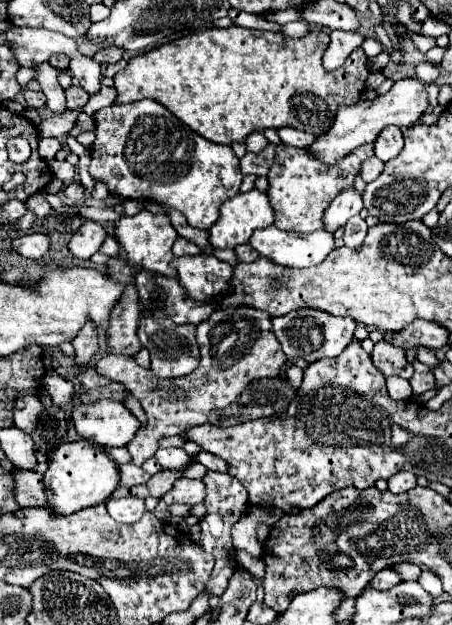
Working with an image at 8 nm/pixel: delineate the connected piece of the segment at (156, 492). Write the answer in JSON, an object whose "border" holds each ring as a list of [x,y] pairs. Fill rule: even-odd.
{"border":[[[161,470],[157,472],[155,476],[151,476],[151,480],[147,484],[141,484],[141,486],[131,486],[131,488],[125,488],[125,486],[119,486],[109,500],[113,498],[121,498],[121,496],[137,496],[137,498],[147,498],[147,496],[153,496],[153,498],[161,498],[165,492],[171,490],[173,482],[181,478],[181,472],[177,470]]]}

